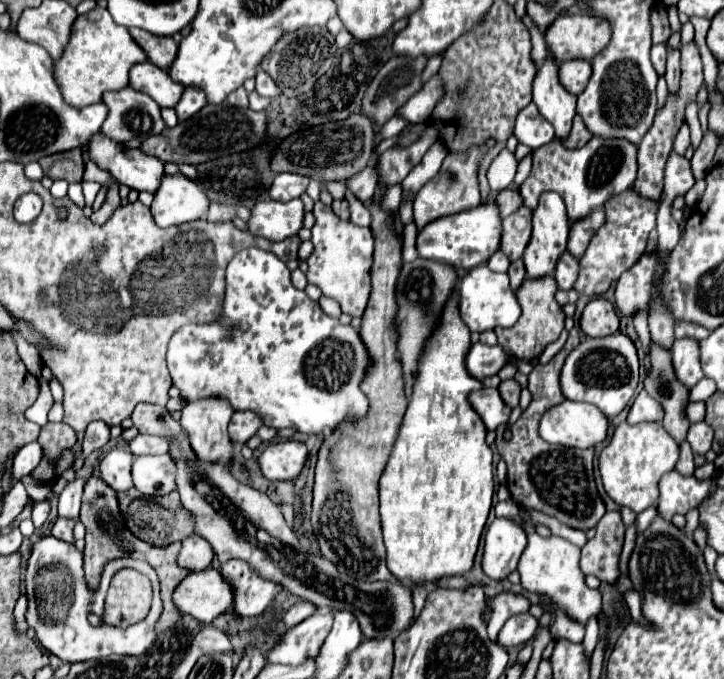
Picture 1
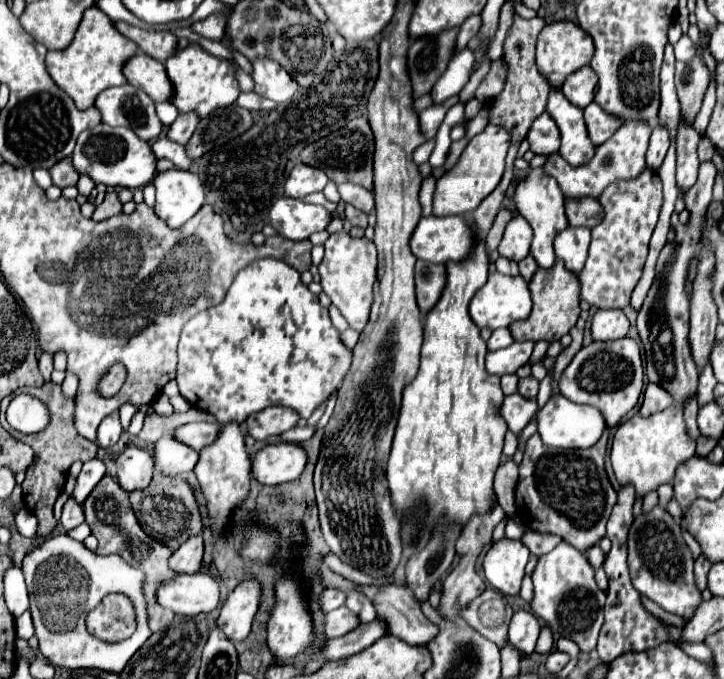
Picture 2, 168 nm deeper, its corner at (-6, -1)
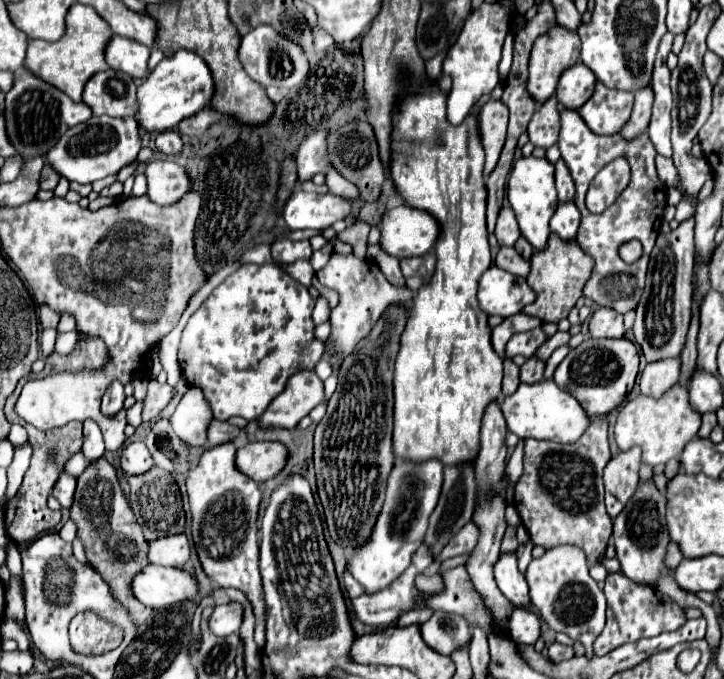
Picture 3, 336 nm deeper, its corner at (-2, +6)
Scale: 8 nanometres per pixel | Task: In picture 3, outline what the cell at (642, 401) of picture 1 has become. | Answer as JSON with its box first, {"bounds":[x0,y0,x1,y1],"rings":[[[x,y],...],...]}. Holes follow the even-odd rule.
{"bounds":[640,358,680,398],"rings":[[[680,358],[652,362],[644,368],[640,376],[640,392],[644,396],[660,398],[664,392],[668,392],[668,388],[678,384],[678,376],[680,376]]]}

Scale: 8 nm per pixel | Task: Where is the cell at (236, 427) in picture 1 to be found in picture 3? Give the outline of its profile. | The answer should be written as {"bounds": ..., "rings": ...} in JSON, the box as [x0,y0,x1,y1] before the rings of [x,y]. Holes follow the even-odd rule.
{"bounds":[258,372,324,428],"rings":[[[298,372],[288,380],[288,388],[272,400],[264,410],[264,416],[258,418],[260,428],[294,428],[316,404],[324,402],[324,384],[314,372]]]}

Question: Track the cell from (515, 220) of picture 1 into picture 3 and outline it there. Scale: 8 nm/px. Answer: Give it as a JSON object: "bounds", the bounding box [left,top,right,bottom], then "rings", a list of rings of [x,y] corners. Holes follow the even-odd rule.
{"bounds":[494,206,520,246],"rings":[[[504,206],[500,210],[494,234],[498,238],[498,246],[514,246],[516,244],[516,240],[520,238],[520,226],[516,224],[516,216],[512,216],[512,208]]]}

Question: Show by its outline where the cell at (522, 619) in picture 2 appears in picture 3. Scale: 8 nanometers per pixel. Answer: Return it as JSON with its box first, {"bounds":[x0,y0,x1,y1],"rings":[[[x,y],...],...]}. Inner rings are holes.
{"bounds":[510,608,540,644],"rings":[[[514,608],[510,616],[510,636],[518,644],[534,644],[540,636],[540,620],[526,608]]]}

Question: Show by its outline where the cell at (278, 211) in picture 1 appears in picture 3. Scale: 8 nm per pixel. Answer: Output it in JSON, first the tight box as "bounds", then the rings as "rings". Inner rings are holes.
{"bounds":[282,188,350,230],"rings":[[[296,188],[282,208],[282,218],[290,230],[328,228],[336,220],[344,220],[350,212],[350,202],[334,194],[316,194]]]}

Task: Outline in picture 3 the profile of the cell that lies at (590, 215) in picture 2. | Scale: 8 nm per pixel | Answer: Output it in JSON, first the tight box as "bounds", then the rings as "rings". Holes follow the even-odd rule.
{"bounds":[556,158,574,202],"rings":[[[560,158],[556,162],[556,190],[558,190],[558,200],[560,202],[568,202],[568,200],[574,200],[574,182],[572,182],[572,176],[568,172],[568,166],[564,164],[564,160]]]}

